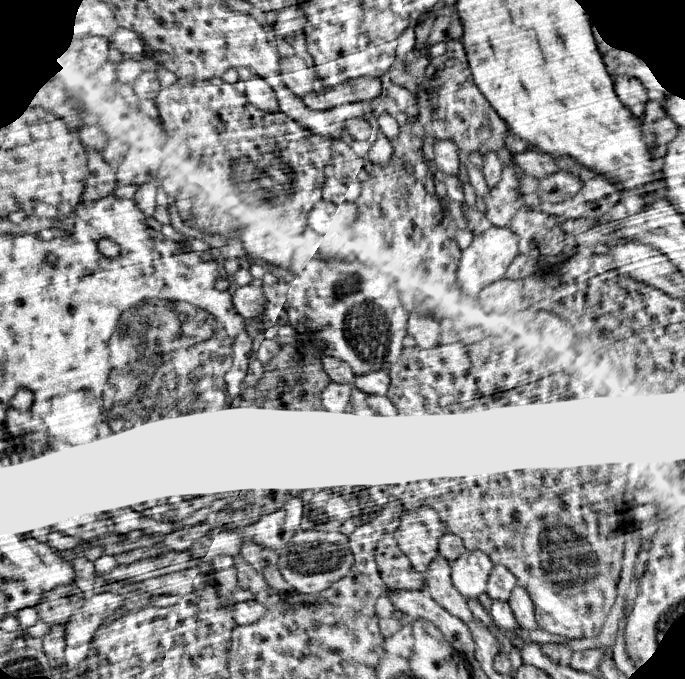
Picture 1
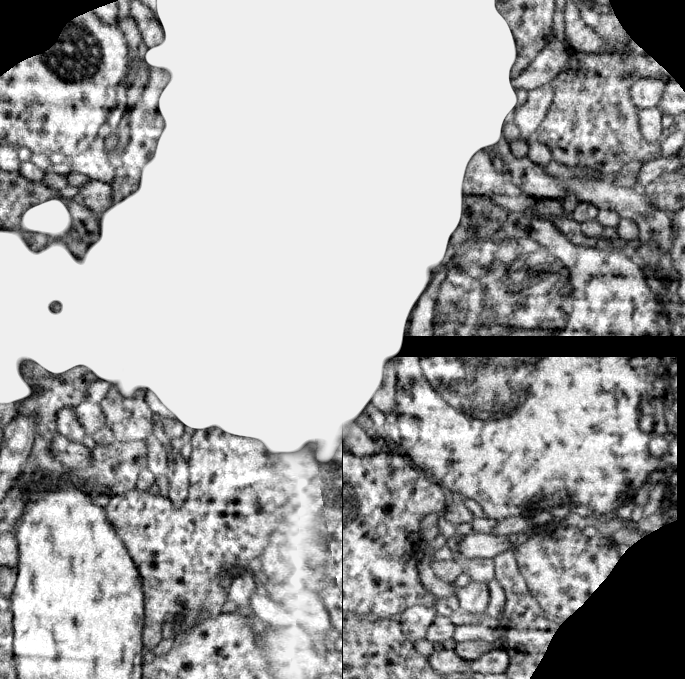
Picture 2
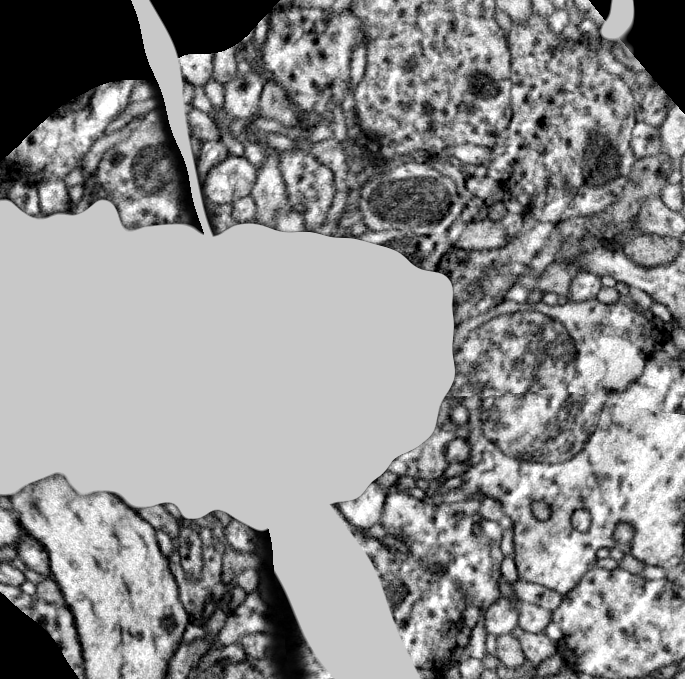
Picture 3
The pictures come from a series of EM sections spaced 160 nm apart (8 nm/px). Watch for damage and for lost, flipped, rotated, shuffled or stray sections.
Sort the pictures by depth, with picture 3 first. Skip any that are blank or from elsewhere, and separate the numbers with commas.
3, 1, 2

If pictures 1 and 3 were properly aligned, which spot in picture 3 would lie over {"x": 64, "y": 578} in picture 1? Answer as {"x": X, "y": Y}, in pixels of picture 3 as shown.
{"x": 644, "y": 275}

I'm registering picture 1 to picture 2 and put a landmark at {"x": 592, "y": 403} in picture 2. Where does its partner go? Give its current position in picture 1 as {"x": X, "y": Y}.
{"x": 58, "y": 338}

